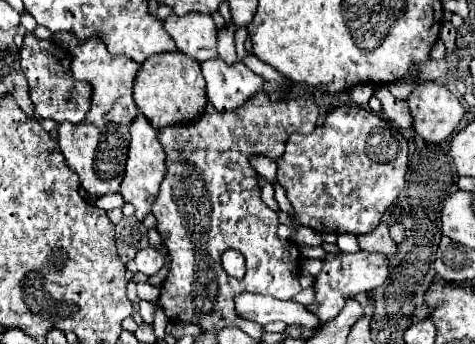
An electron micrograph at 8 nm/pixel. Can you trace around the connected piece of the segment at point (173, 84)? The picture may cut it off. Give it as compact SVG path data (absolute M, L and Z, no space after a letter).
M160 53L146 59L134 81L134 101L154 129L186 123L186 119L198 119L208 103L200 63L184 53Z

